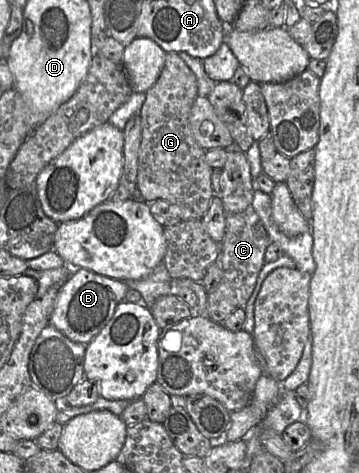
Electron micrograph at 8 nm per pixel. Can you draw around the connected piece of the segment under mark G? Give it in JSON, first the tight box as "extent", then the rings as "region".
{"extent":[136,53,215,221],"region":[[[166,53],[164,67],[156,83],[146,92],[146,99],[138,113],[142,138],[138,154],[136,187],[140,198],[145,202],[163,199],[179,206],[182,211],[182,221],[201,219],[215,194],[211,182],[213,168],[205,160],[207,150],[196,141],[190,123],[191,109],[199,96],[197,78],[178,53]]]}

